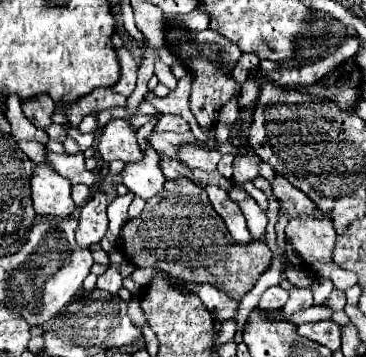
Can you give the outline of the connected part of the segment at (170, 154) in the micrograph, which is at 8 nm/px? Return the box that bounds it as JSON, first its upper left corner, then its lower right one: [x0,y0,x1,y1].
[145,131,205,159]

